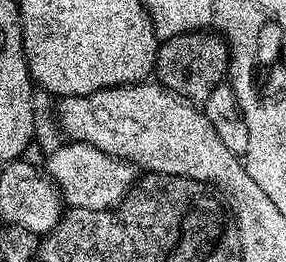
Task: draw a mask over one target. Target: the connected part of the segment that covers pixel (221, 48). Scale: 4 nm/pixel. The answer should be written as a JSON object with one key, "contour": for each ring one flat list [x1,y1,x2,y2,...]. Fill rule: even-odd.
{"contour":[[192,30,161,41,156,48,154,78,186,102,202,104,228,77,229,45,211,30]]}

